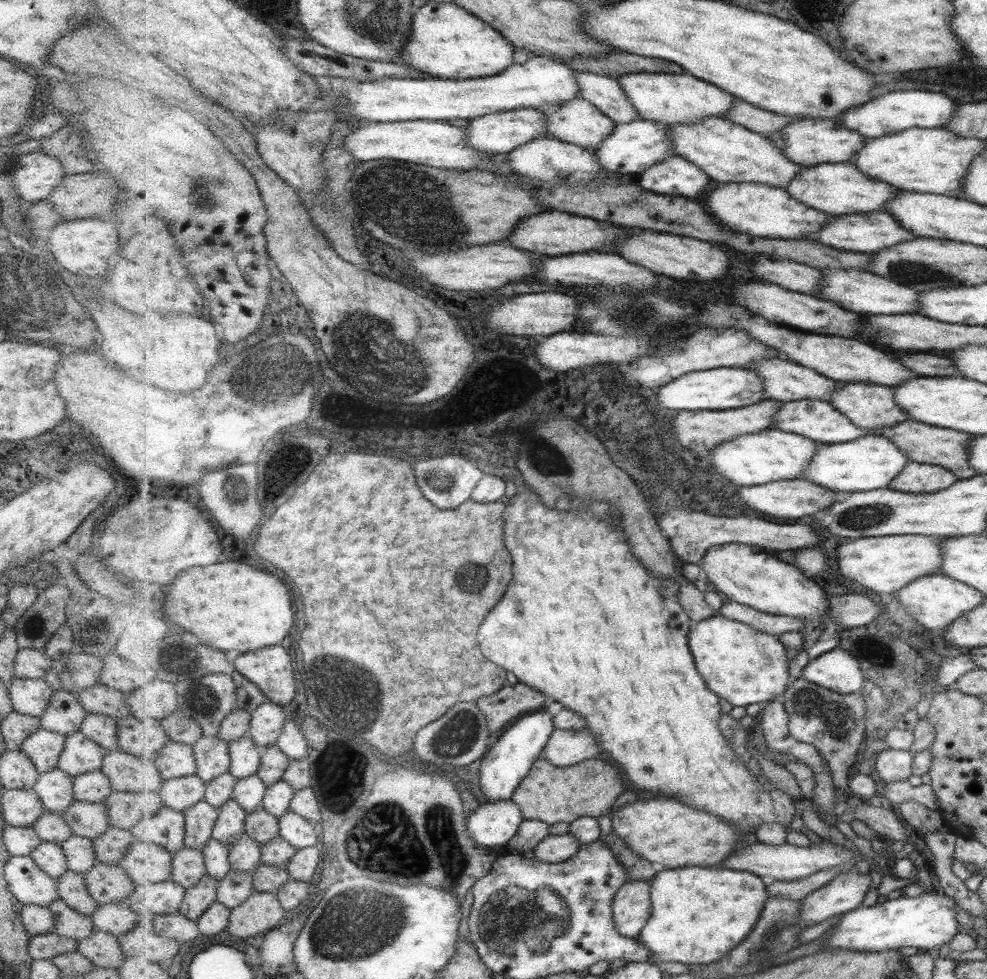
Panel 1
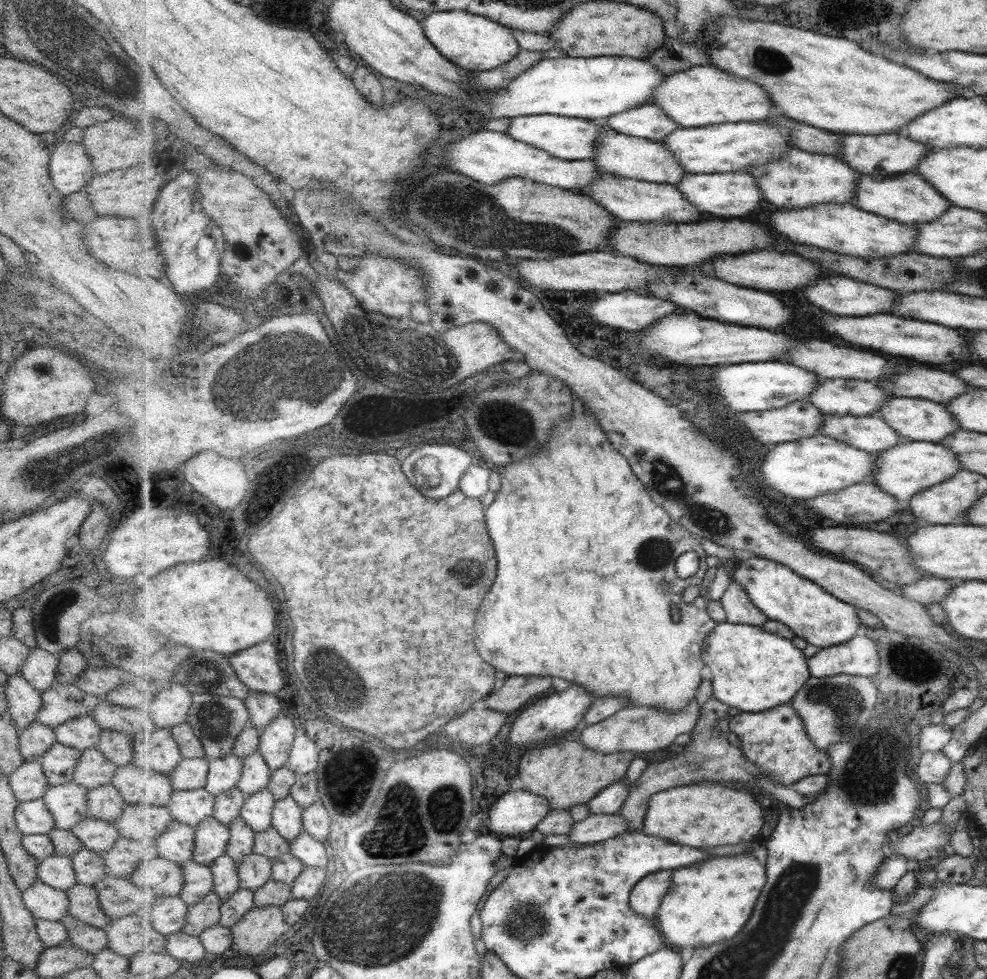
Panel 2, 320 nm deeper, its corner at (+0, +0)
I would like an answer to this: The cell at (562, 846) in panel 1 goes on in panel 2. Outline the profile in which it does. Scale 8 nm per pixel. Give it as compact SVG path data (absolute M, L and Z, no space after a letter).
M595 813L590 818L576 822L572 832L567 835L571 845L590 845L627 833L628 828L628 820L618 813Z

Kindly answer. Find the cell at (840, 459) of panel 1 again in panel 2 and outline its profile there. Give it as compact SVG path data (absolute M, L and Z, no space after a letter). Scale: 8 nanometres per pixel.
M906 440L889 450L877 453L878 471L873 482L880 486L885 494L891 494L902 503L908 503L917 495L951 478L962 468L954 452L946 446L934 442Z

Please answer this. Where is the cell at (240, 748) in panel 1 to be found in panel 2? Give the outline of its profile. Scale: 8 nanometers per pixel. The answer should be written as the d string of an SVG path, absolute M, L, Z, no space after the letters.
M258 751L244 759L244 776L241 777L238 788L246 796L257 794L272 784L272 773L268 762Z

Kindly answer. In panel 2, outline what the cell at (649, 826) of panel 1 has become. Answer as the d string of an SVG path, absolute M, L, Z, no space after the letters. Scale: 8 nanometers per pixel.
M693 784L677 786L657 792L651 799L645 817L644 831L677 844L703 848L751 842L765 826L763 806L749 792L727 788L721 784Z

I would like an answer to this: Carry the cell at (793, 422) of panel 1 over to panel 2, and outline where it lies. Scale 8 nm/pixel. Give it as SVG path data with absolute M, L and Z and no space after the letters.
M828 415L821 434L841 439L851 446L874 454L889 450L906 441L898 430L877 415Z

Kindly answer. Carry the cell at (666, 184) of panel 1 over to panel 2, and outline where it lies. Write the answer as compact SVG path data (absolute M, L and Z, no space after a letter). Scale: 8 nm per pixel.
M733 172L717 174L691 174L677 184L677 188L699 210L710 213L713 218L741 218L755 212L763 204L764 194L758 180L751 173Z

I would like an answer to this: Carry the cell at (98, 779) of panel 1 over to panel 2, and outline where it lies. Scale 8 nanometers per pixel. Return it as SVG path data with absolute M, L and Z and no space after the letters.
M111 784L87 791L87 812L93 819L113 823L121 816L125 805L119 791Z

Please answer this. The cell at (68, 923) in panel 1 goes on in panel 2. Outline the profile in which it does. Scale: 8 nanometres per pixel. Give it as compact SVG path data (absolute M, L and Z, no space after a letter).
M69 914L60 921L67 931L69 942L77 948L92 955L103 948L108 948L107 935L100 928L85 924Z

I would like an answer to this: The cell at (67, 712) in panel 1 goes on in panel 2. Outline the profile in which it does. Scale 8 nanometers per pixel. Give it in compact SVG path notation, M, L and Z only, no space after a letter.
M76 716L53 728L56 742L77 750L94 748L102 728L92 716Z

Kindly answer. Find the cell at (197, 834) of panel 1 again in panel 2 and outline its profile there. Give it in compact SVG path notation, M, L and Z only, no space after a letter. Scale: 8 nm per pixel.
M214 817L203 821L196 828L194 860L211 867L218 858L226 855L231 838L229 826L225 826Z

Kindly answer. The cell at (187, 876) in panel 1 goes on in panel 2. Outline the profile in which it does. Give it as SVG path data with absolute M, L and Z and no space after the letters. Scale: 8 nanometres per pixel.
M195 860L185 862L182 867L184 868L186 883L180 897L188 905L201 902L214 891L215 878L211 867Z

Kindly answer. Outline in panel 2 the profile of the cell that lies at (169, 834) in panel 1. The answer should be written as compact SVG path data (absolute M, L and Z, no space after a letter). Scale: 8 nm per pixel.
M174 820L167 832L155 840L161 857L183 865L194 860L196 829Z

